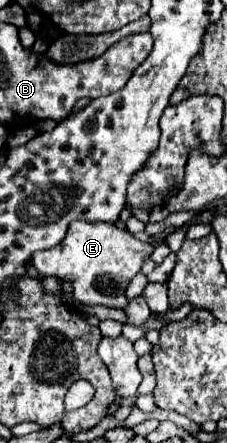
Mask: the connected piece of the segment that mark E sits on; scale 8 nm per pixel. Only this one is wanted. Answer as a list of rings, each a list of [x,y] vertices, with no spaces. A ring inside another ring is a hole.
[[[75,220],[69,224],[67,236],[61,242],[61,246],[33,254],[31,264],[37,268],[41,278],[57,276],[69,282],[73,286],[73,298],[79,300],[81,304],[87,306],[103,304],[109,308],[123,310],[129,304],[125,290],[131,278],[141,270],[145,258],[153,254],[153,250],[155,244],[141,242],[139,238],[129,234],[125,228],[119,228],[117,224]]]

